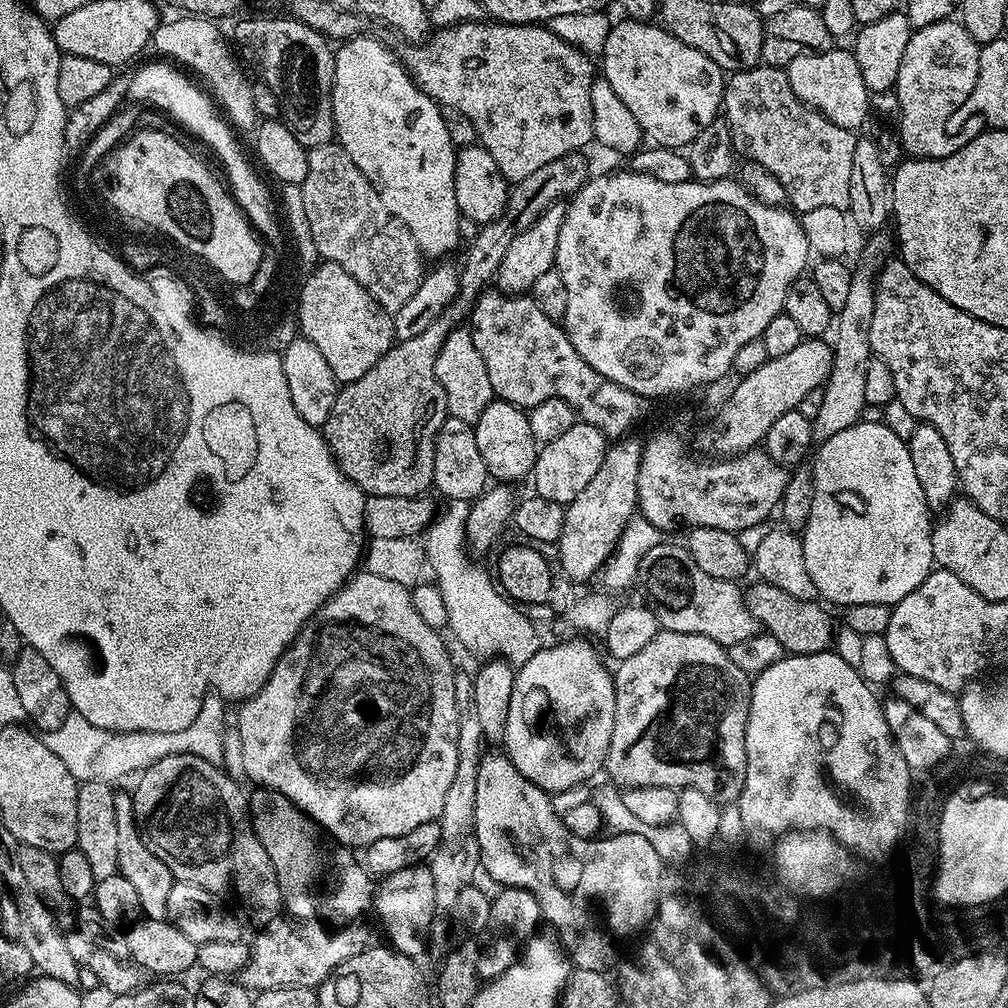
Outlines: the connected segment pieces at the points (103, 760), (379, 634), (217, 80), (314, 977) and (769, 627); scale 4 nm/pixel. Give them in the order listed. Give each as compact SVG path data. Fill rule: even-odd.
M209 695L200 707L198 718L190 722L190 726L177 732L107 732L105 728L94 726L85 716L74 710L66 718L66 722L58 726L58 730L47 733L46 739L50 750L54 750L54 754L62 758L66 770L70 770L77 782L117 782L116 780L122 779L123 776L135 777L154 766L154 762L174 754L191 754L220 766L224 762L224 707L226 704L221 697Z
M357 571L340 591L317 607L316 613L297 634L295 642L280 655L280 661L274 666L262 690L239 705L240 713L236 716L234 731L242 742L245 777L249 781L252 779L253 785L281 792L335 843L352 850L363 850L369 844L378 842L378 838L398 838L398 834L410 834L410 830L422 826L422 822L439 821L450 782L454 782L454 770L458 770L458 710L454 702L454 682L458 672L452 669L452 656L440 635L437 629L422 622L418 610L414 610L409 589L398 586L398 582L378 578L378 574Z
M180 14L172 19L176 20L165 19L157 26L157 30L152 36L151 47L153 49L156 47L164 55L161 57L187 69L207 89L233 129L241 128L242 131L251 133L258 124L258 117L254 110L252 80L243 72L245 69L242 67L229 37L227 40L220 33L221 25L202 16L187 14Z
M277 918L263 925L257 932L260 933L250 940L246 966L238 974L239 984L253 994L290 986L319 989L321 982L334 970L338 970L342 962L358 958L358 954L374 944L372 932L364 922L349 922L331 928L316 918Z
M763 582L747 585L744 601L760 623L763 631L774 634L778 642L782 642L785 653L793 656L818 654L829 651L834 644L834 623L828 617L829 609L816 600L794 598L794 594L786 594L786 590L778 590L778 586L770 586Z

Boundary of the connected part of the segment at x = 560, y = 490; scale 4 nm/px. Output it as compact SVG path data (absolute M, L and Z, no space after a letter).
M577 422L566 430L559 438L554 438L554 442L543 445L537 451L536 461L532 467L530 483L533 484L535 495L548 498L551 502L567 506L571 504L582 490L586 490L586 485L594 479L594 473L598 466L602 466L602 458L606 458L610 440L598 430L598 426L590 426L583 422Z

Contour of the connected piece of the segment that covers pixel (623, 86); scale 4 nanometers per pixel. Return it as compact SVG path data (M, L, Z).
M620 18L618 22L616 20L606 38L602 61L603 79L614 86L614 94L618 94L618 98L622 98L622 103L630 109L630 114L638 118L638 126L653 145L687 149L688 144L694 142L694 138L698 138L698 134L702 134L702 130L706 130L706 126L710 126L710 122L721 115L726 83L724 69L706 58L702 50L694 50L694 46L686 46L686 42L674 38L674 34L666 31L659 23L631 18Z

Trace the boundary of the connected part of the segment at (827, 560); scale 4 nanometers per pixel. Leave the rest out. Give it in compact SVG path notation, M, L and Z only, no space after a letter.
M861 419L860 423L846 430L838 430L838 434L823 441L815 449L816 457L815 452L811 457L814 506L802 529L802 539L806 570L810 570L810 578L814 578L817 593L821 597L825 596L823 599L829 605L878 602L891 606L906 598L910 590L922 586L922 582L934 571L934 516L926 502L926 494L922 494L922 486L918 483L908 441L894 434L894 430L890 430L884 423L876 421L875 424L868 419Z

